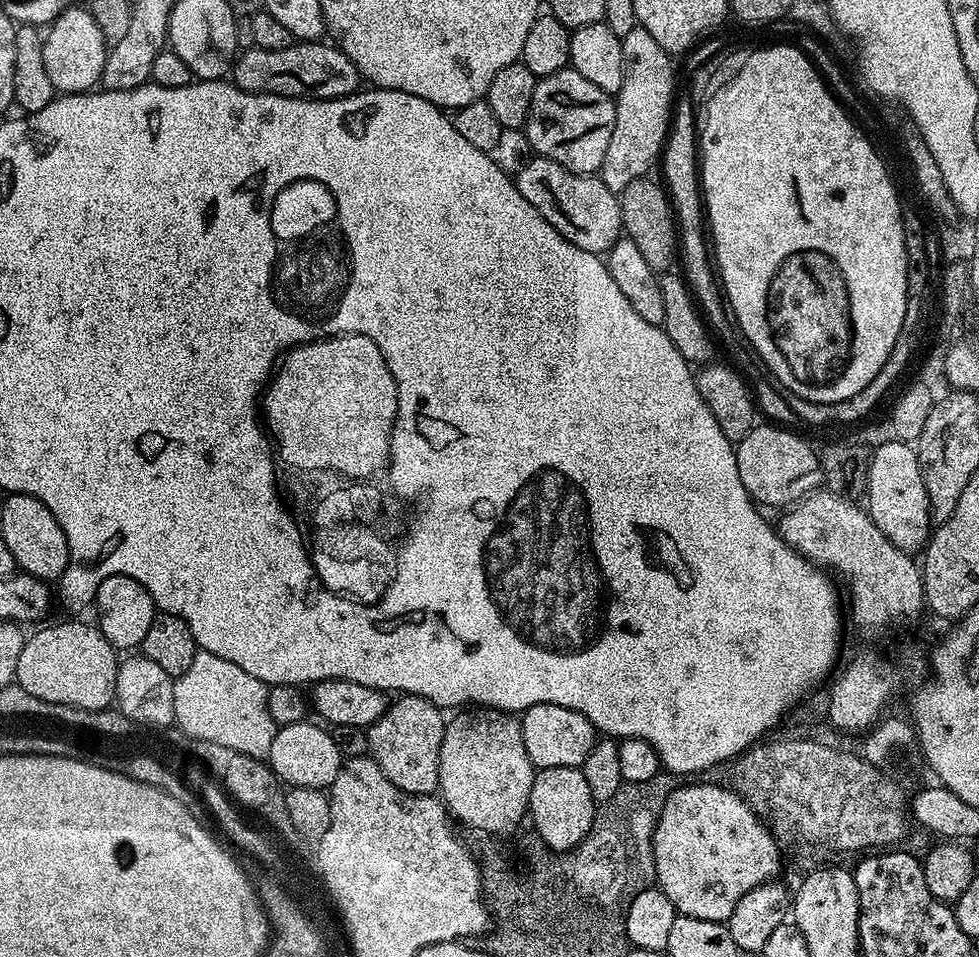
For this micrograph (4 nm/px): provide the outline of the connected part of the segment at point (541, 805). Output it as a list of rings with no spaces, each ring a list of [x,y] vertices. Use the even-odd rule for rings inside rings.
[[[554,766],[542,768],[535,773],[530,789],[528,812],[530,822],[536,827],[539,843],[554,852],[570,852],[578,847],[592,829],[597,803],[586,786],[586,778],[580,768]]]

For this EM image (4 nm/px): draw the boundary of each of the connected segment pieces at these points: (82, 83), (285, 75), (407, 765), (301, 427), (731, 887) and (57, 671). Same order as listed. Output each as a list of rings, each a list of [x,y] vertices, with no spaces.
[[[68,6],[43,33],[43,38],[42,58],[46,62],[46,74],[50,74],[50,82],[54,82],[57,93],[91,92],[100,84],[109,45],[105,44],[102,30],[98,30],[98,22],[94,22],[87,7]]]
[[[293,42],[290,46],[286,46],[286,50],[262,50],[255,46],[245,48],[237,55],[231,69],[230,80],[236,87],[241,88],[244,92],[261,92],[262,94],[274,94],[275,96],[289,96],[290,98],[298,98],[301,96],[304,100],[333,100],[334,98],[342,98],[343,96],[351,96],[353,92],[361,87],[362,77],[359,70],[354,66],[354,62],[350,62],[350,58],[346,58],[344,51],[336,47],[335,43],[327,42]]]
[[[397,695],[389,703],[388,708],[366,730],[368,734],[368,751],[373,760],[378,762],[382,774],[398,790],[409,792],[415,796],[430,796],[439,789],[439,750],[442,748],[442,740],[446,725],[445,713],[421,696]]]
[[[347,334],[328,336],[324,340],[311,340],[309,344],[297,344],[296,347],[287,349],[275,369],[274,378],[269,379],[262,393],[262,420],[267,431],[274,437],[274,448],[279,459],[281,456],[290,467],[301,468],[304,474],[313,472],[317,467],[338,468],[340,471],[349,472],[352,475],[372,472],[372,469],[376,469],[377,465],[384,460],[385,444],[394,435],[397,410],[396,379],[390,374],[390,366],[386,366],[386,358],[382,358],[382,350],[378,350],[378,346],[373,340],[365,336],[349,336]]]
[[[692,782],[681,783],[669,794],[656,823],[652,839],[655,883],[670,898],[679,915],[726,922],[734,914],[734,906],[738,906],[742,894],[779,877],[776,875],[780,872],[782,849],[776,843],[773,829],[756,815],[739,792],[715,782],[688,783]]]
[[[95,623],[92,624],[52,624],[49,628],[40,628],[29,635],[22,646],[22,654],[18,657],[18,670],[15,683],[20,684],[29,694],[45,699],[46,702],[65,703],[72,708],[102,711],[111,709],[116,699],[116,671],[118,652],[111,642],[100,632]]]

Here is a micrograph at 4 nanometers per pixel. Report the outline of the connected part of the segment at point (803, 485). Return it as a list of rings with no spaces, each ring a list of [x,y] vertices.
[[[772,422],[757,423],[750,434],[746,434],[746,438],[739,440],[735,449],[738,478],[742,478],[742,486],[746,486],[752,499],[760,506],[769,504],[772,508],[783,509],[817,491],[822,480],[817,475],[818,456],[814,448],[812,452],[811,446],[802,437],[780,427],[784,426]]]

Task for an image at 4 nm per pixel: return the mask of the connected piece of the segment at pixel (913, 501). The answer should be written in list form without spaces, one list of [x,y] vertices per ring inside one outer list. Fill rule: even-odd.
[[[888,438],[885,444],[880,444],[870,452],[868,461],[868,487],[866,489],[866,511],[871,516],[874,526],[890,538],[890,542],[903,552],[916,554],[927,545],[929,536],[934,531],[934,521],[929,510],[926,486],[922,482],[922,470],[920,469],[920,457],[917,449],[911,443],[895,438]]]

